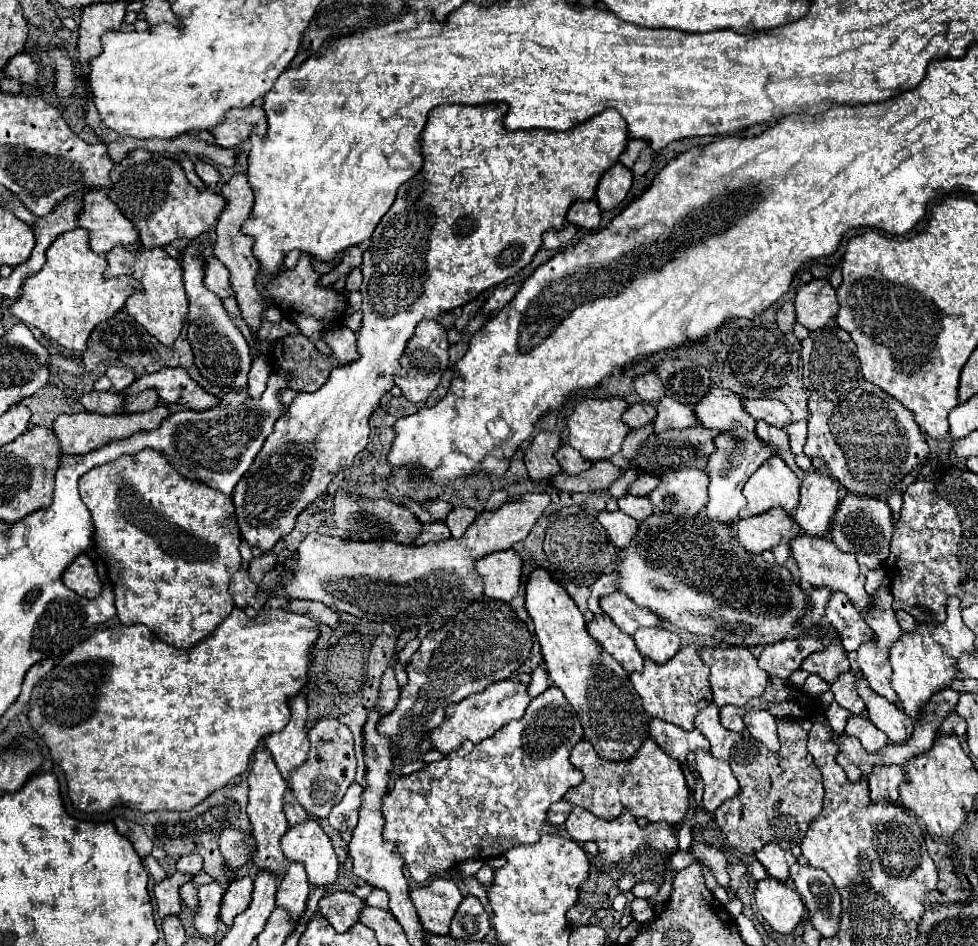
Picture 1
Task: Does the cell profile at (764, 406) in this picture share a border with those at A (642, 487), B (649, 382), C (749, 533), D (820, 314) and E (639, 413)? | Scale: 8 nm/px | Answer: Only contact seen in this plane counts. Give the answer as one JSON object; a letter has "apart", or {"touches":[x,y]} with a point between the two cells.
{"A":"apart","B":"apart","C":"apart","D":"apart","E":"apart"}

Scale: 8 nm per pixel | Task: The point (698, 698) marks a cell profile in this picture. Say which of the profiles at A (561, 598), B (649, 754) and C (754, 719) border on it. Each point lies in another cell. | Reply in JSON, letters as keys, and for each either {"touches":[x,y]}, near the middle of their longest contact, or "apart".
{"A":{"touches":[639,697]},"B":"apart","C":"apart"}

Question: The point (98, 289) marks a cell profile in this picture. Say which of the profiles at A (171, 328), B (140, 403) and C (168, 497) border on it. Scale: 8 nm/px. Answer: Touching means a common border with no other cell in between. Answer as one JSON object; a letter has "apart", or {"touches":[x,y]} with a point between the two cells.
{"A":{"touches":[119,276]},"B":"apart","C":"apart"}

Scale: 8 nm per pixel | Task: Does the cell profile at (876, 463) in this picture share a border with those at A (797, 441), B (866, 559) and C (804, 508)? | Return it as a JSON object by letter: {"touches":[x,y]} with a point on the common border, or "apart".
{"A":{"touches":[806,436]},"B":{"touches":[863,495]},"C":{"touches":[831,477]}}

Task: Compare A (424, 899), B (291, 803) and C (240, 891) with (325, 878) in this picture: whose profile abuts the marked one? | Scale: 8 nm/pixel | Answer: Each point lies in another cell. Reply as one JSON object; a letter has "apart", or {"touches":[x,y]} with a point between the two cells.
{"A":"apart","B":{"touches":[300,823]},"C":"apart"}

